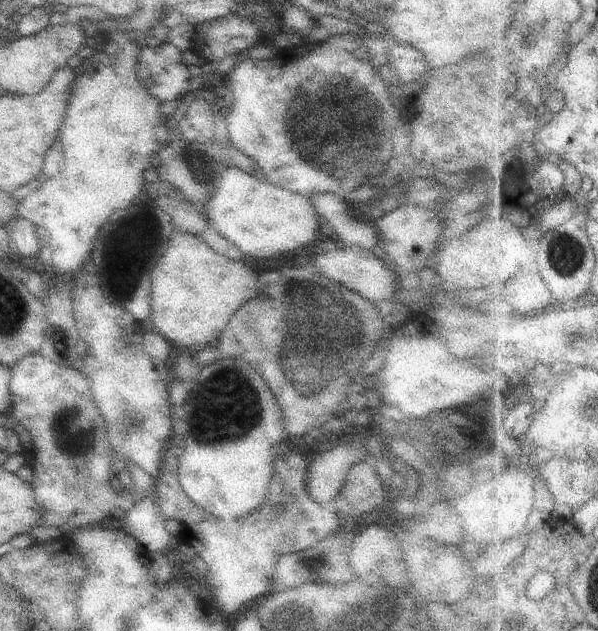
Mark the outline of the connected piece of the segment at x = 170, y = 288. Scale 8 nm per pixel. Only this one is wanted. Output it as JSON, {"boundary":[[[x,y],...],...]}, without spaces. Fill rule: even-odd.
{"boundary":[[[176,226],[173,227],[173,241],[169,243],[169,247],[171,249],[163,255],[163,259],[157,263],[153,271],[151,326],[177,349],[188,348],[191,351],[199,351],[207,347],[207,343],[218,341],[235,311],[243,307],[243,303],[255,299],[261,293],[259,276],[245,260],[229,260],[213,251],[199,235],[191,235]]]}

